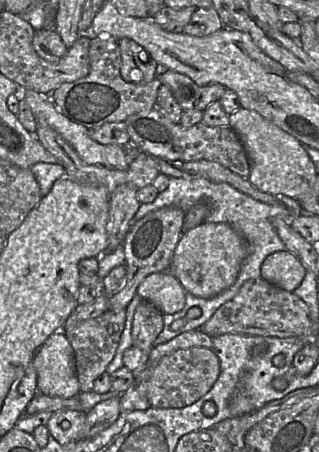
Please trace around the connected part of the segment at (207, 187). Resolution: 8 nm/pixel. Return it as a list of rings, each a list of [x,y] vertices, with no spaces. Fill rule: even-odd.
[[[170,177],[167,189],[158,193],[153,202],[140,204],[134,216],[133,224],[147,214],[162,208],[176,207],[187,212],[195,204],[200,202],[205,202],[210,207],[210,212],[206,217],[205,223],[227,223],[231,225],[245,239],[248,246],[248,254],[242,263],[236,282],[230,288],[209,299],[200,298],[190,292],[186,292],[185,306],[181,311],[174,314],[163,314],[163,328],[156,338],[154,345],[168,342],[182,332],[199,329],[224,303],[237,295],[245,281],[262,277],[261,266],[268,255],[287,249],[271,223],[271,218],[279,216],[291,225],[292,215],[283,203],[264,203],[240,192],[227,183],[212,182],[204,178],[183,179]],[[193,307],[201,309],[201,316],[197,319],[186,320],[188,311]]]

